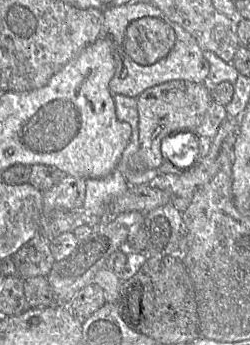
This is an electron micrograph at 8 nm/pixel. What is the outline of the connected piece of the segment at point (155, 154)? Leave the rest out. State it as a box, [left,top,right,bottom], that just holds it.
[129,80,212,170]

